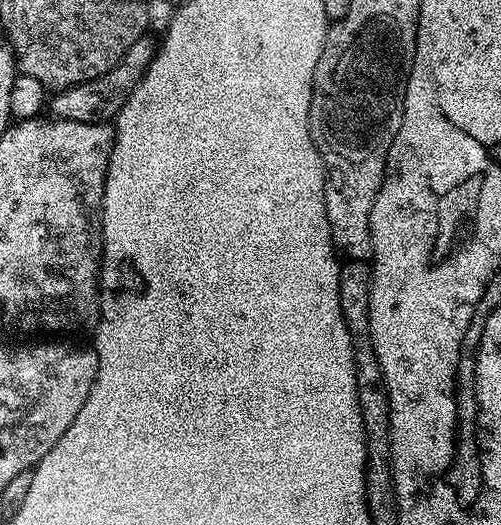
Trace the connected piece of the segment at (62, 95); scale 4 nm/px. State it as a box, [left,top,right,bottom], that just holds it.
[50,34,158,122]

